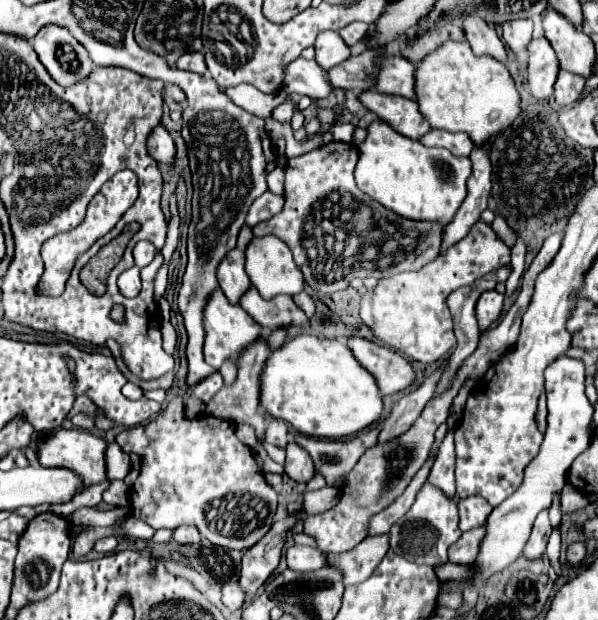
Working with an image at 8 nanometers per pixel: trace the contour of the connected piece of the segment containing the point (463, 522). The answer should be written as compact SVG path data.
M470 496L464 500L458 500L458 510L460 510L460 530L468 532L472 528L484 526L488 514L494 510L484 498Z

